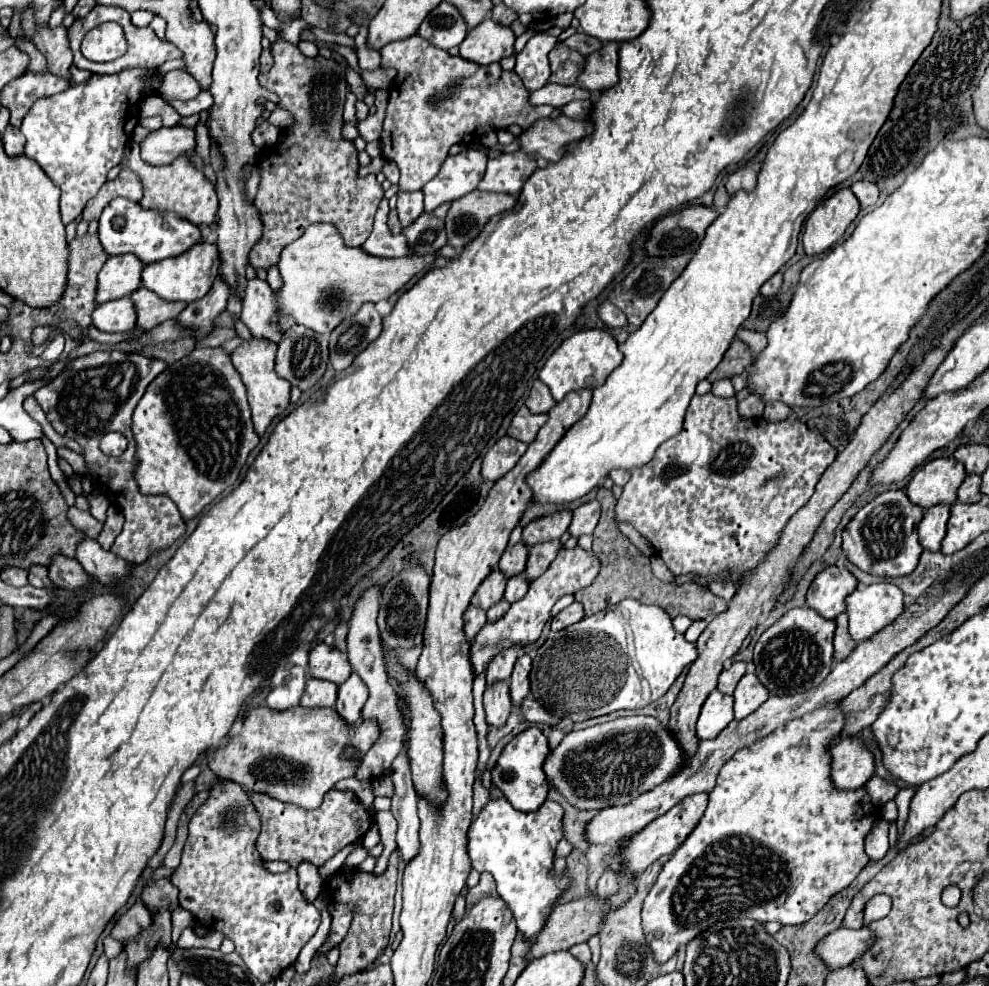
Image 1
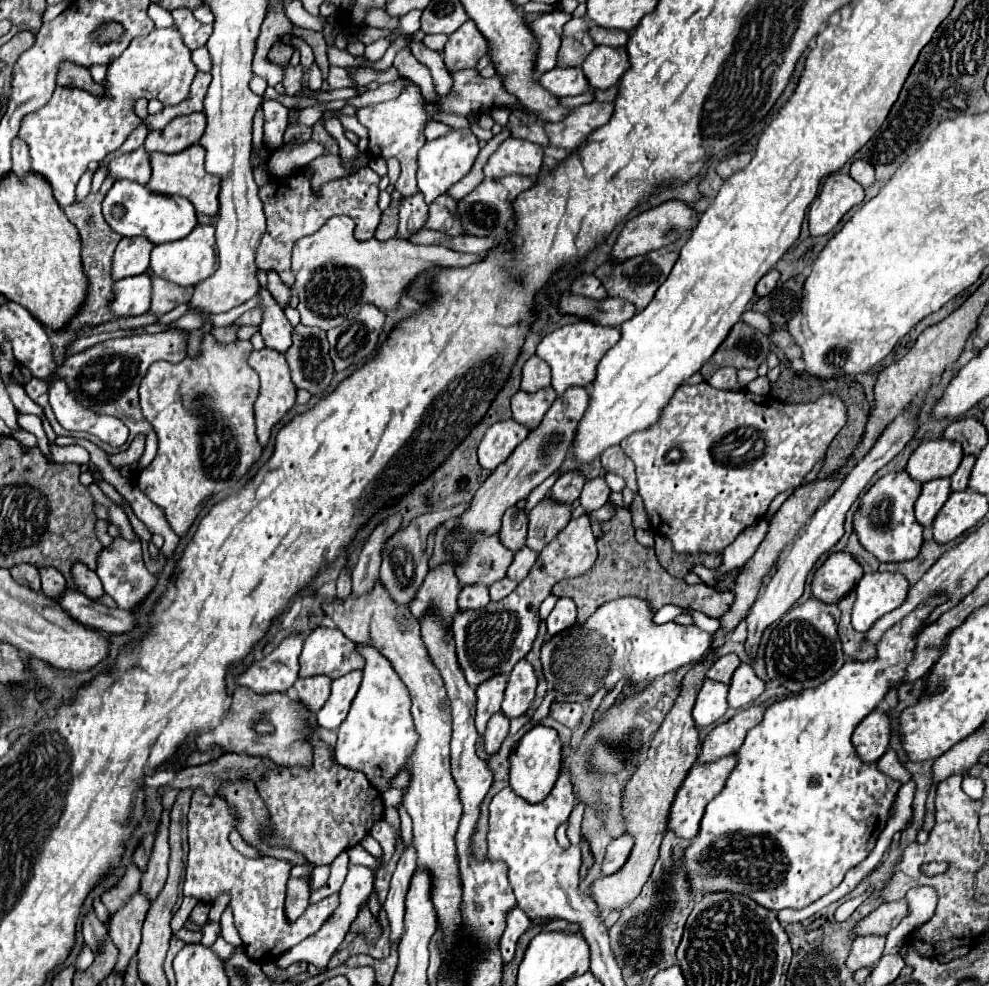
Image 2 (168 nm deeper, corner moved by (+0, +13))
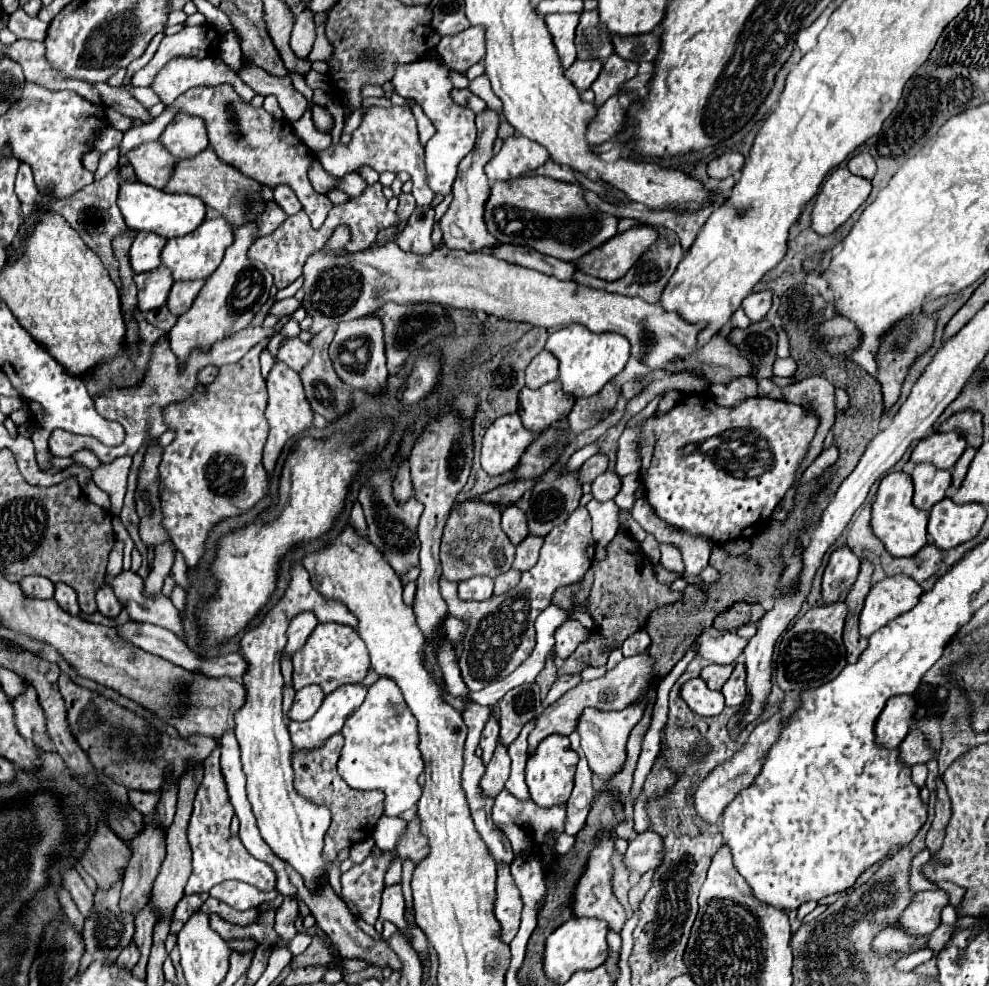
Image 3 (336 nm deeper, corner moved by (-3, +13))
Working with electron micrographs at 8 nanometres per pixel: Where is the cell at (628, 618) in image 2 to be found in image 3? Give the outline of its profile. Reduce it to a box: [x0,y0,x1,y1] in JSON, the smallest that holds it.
[695,626,747,664]

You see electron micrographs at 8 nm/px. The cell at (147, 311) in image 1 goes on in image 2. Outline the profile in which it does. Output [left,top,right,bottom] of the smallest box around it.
[152,276,194,314]

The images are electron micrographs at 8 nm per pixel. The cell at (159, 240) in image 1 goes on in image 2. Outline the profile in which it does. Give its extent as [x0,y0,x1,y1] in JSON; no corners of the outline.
[102,180,196,244]

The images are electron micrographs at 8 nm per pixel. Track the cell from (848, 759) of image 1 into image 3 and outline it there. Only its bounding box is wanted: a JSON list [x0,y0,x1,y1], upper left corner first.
[875,696,915,748]

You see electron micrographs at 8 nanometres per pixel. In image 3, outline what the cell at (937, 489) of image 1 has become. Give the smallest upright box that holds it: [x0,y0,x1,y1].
[911,432,967,470]

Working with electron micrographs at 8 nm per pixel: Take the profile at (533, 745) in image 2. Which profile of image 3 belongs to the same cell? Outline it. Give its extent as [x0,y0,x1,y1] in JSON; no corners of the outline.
[525,734,579,808]

